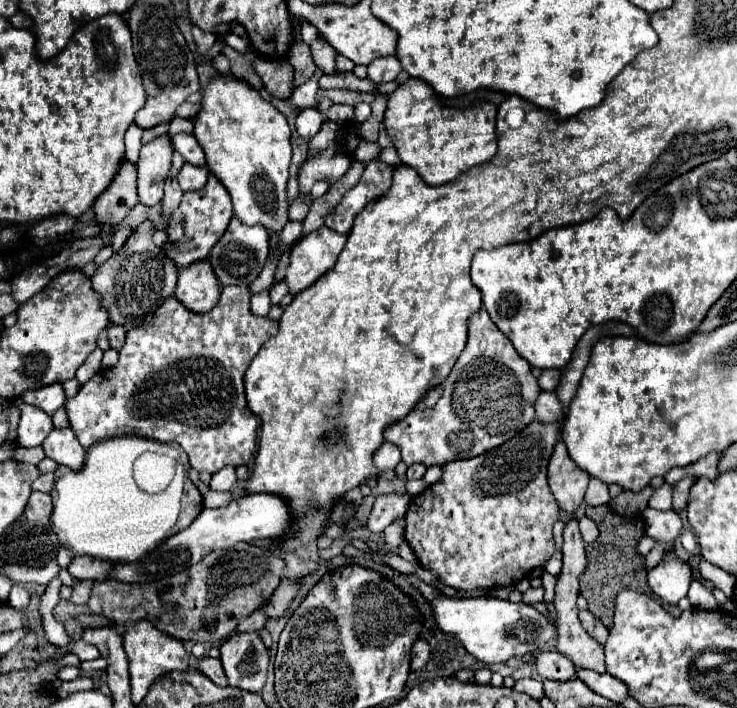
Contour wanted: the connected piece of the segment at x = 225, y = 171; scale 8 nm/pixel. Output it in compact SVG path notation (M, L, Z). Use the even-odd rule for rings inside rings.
M215 75L203 89L201 111L193 117L193 135L207 155L207 169L227 187L235 215L245 225L263 225L269 233L281 231L287 223L287 197L285 185L289 179L291 163L291 141L289 125L281 111L277 111L269 101L265 101L255 87L235 75Z

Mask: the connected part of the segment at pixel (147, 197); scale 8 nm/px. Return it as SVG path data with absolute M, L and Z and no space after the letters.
M165 133L141 147L137 161L137 191L143 205L157 205L173 161L171 137Z

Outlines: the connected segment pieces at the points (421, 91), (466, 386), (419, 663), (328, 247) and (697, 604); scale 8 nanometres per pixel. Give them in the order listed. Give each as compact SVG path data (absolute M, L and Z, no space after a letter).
M411 77L389 95L383 123L401 163L413 167L425 183L441 185L495 155L496 115L497 107L491 101L475 101L467 109L443 107L425 81Z
M479 309L473 317L469 317L467 345L459 355L455 367L451 369L449 377L441 385L437 385L437 389L429 389L425 397L421 397L421 401L407 413L405 419L389 425L389 429L385 429L385 441L401 449L405 465L423 463L431 467L445 465L457 459L477 457L489 449L503 445L509 437L513 437L513 433L519 433L525 425L535 419L533 405L539 393L541 387L537 385L537 379L531 373L531 365L515 351L513 343L497 329L497 325L493 325L489 313L485 309Z
M417 639L413 645L413 653L411 653L411 669L419 671L421 667L425 667L429 661L429 655L431 655L429 643L425 639Z
M319 227L303 237L291 251L291 263L285 275L289 291L295 295L327 273L335 265L345 241L347 235L327 227Z
M693 575L693 579L691 579L687 597L689 597L689 601L691 601L691 605L693 605L695 609L717 609L717 607L719 607L717 601L715 601L715 597L713 597L713 593L711 593L709 589L705 589L705 587L697 581L695 575Z

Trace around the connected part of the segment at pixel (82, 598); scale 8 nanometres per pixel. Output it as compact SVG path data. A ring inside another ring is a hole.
M81 581L79 585L73 587L73 597L71 597L71 601L85 605L85 603L89 601L89 593L91 593L91 581Z

